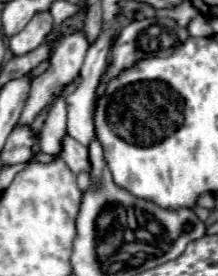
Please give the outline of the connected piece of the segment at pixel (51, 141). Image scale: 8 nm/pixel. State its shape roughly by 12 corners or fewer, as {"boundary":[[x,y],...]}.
{"boundary":[[60,98],[40,130],[40,148],[58,156],[66,136],[66,104]]}

